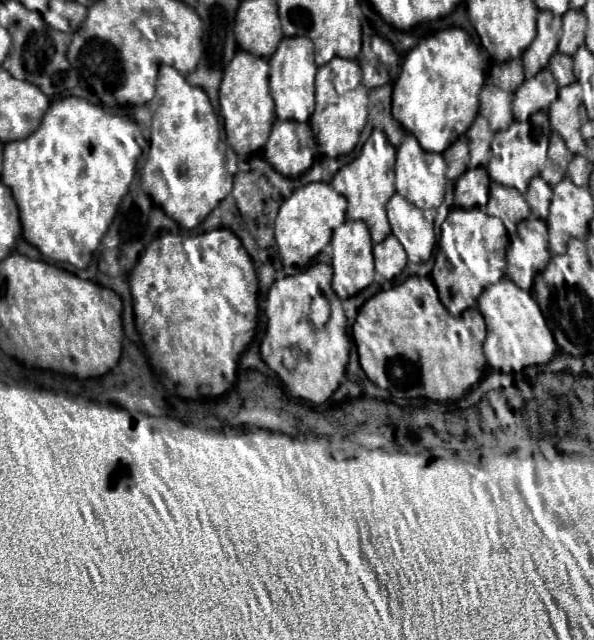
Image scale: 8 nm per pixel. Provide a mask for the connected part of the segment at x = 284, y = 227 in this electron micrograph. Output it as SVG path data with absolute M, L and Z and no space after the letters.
M311 182L295 190L279 208L275 220L275 240L285 266L305 266L313 256L317 256L325 244L329 244L331 234L337 226L345 222L347 200L337 194L327 182Z

